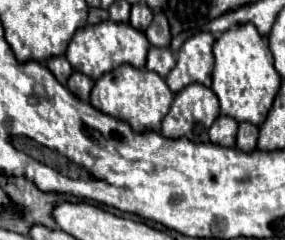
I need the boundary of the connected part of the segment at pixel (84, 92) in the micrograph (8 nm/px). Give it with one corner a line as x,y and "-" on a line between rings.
72,72
72,76
68,78
68,90
70,90
74,96
82,98
84,102
90,98
92,86
94,86
94,82
92,82
86,74
82,74
82,72

